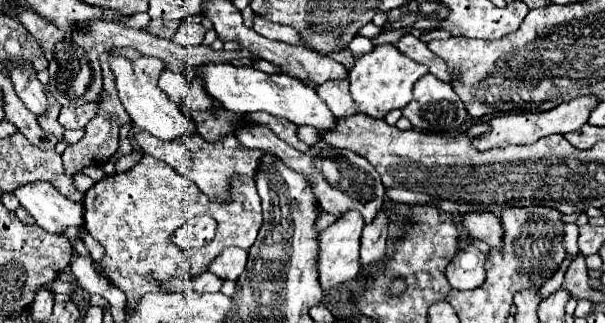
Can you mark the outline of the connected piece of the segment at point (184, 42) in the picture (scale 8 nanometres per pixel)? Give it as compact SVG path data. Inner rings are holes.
M184 19L180 29L172 35L172 43L176 45L182 45L182 47L196 47L196 45L202 45L204 41L204 27L200 23L194 23L194 21L188 21Z

